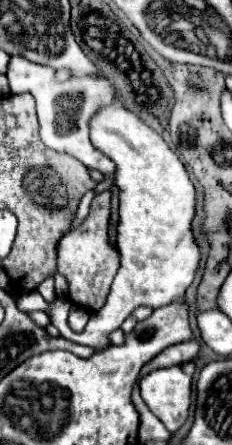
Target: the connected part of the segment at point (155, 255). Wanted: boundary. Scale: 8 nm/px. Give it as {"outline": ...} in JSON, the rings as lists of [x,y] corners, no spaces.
{"outline":[[[116,99],[92,119],[90,139],[94,147],[106,151],[106,155],[118,167],[114,181],[120,189],[120,269],[112,283],[108,301],[100,311],[92,313],[88,327],[82,333],[73,333],[67,325],[72,306],[68,299],[57,297],[52,303],[47,303],[34,290],[20,296],[16,305],[24,312],[44,311],[61,336],[74,343],[88,345],[94,351],[104,351],[112,345],[106,337],[120,329],[122,321],[132,313],[132,309],[148,303],[152,303],[156,309],[184,297],[186,287],[194,281],[200,265],[200,247],[192,235],[192,221],[196,217],[196,189],[178,155],[156,131],[152,131]]]}

